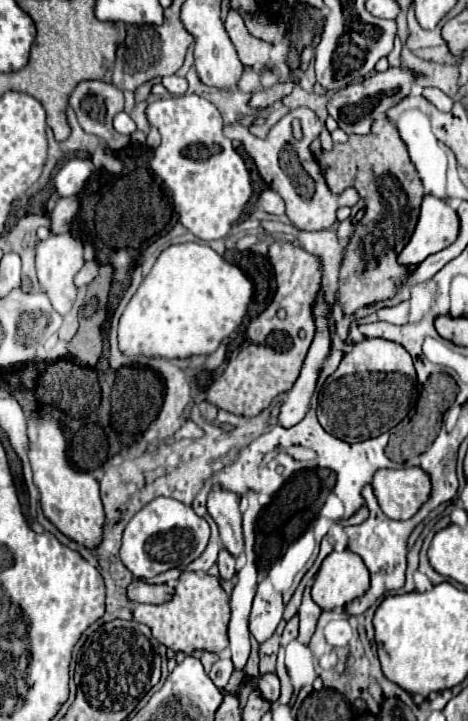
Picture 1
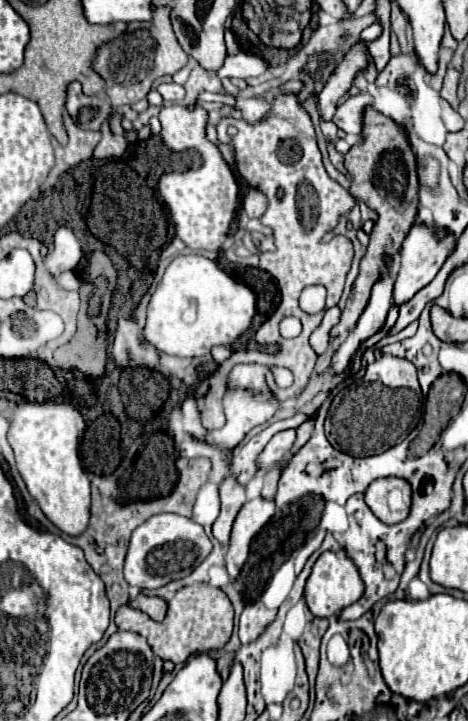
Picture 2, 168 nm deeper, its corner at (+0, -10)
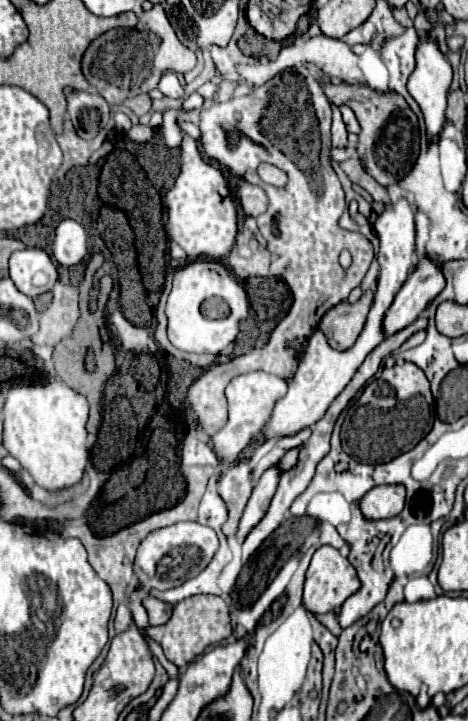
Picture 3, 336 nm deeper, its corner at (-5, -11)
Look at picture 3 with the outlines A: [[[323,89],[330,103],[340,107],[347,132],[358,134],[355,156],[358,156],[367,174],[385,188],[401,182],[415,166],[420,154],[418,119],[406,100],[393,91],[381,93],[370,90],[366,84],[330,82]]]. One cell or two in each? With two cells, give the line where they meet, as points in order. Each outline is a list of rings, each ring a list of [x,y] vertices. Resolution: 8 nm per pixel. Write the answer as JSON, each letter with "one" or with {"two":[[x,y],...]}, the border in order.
{"A":{"two":[[339,106],[345,104],[352,111],[359,124],[358,134]]}}

